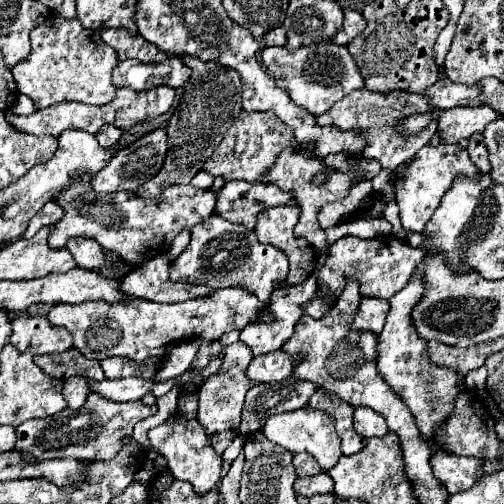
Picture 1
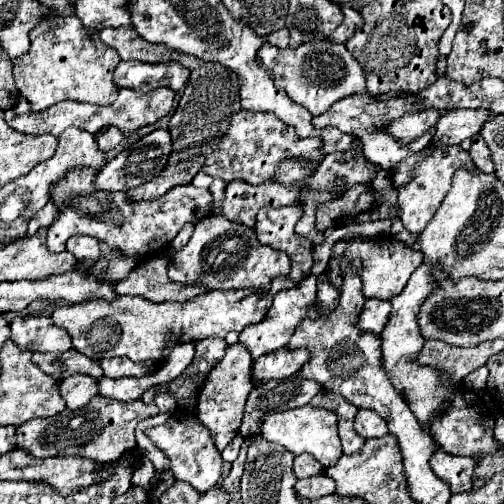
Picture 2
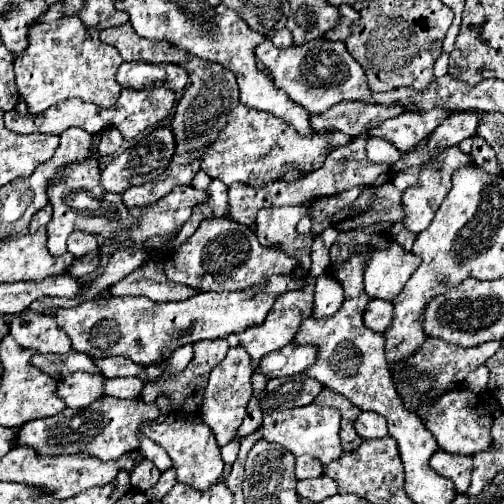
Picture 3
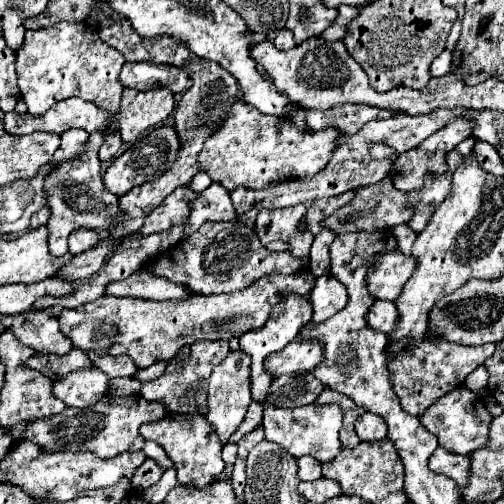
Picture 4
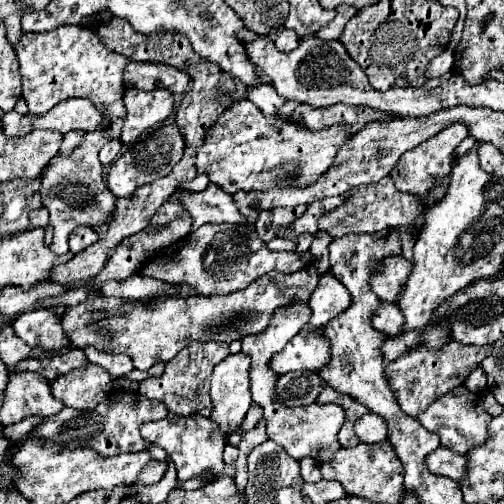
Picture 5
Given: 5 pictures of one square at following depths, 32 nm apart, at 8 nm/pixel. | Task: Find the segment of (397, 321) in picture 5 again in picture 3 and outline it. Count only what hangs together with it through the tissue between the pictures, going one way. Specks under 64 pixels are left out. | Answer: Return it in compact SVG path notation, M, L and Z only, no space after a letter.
M372 300L364 312L364 324L374 332L386 332L392 324L394 306L386 300Z

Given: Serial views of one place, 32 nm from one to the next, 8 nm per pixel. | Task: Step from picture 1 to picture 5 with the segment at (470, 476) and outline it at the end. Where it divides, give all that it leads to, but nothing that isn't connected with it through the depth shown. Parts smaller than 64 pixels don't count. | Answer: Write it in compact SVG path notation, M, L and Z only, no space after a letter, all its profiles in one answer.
M440 446L426 458L426 468L436 476L448 476L460 482L466 476L466 456Z

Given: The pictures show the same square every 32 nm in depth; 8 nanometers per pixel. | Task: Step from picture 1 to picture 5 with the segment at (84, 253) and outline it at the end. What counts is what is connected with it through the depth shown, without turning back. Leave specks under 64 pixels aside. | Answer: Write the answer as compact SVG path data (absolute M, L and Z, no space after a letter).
M78 226L70 232L70 250L78 254L90 244L94 244L96 240L98 240L98 232L92 226Z

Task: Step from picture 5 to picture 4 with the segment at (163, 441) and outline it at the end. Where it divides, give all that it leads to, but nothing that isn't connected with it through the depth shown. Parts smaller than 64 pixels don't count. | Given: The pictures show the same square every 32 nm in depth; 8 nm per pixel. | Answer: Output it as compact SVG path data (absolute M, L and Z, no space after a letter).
M168 412L168 416L164 420L144 424L140 428L140 434L144 440L154 440L156 444L160 444L166 450L166 454L174 462L180 484L194 482L198 488L204 488L210 482L214 482L224 470L224 460L220 456L222 454L220 438L218 438L216 430L212 428L212 424L202 414L180 416L180 414Z

